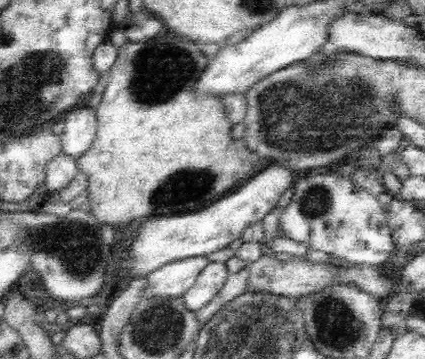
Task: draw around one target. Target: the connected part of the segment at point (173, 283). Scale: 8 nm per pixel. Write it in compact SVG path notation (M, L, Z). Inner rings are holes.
M205 256L186 257L168 263L149 275L150 281L144 296L181 296L209 264L210 259Z

